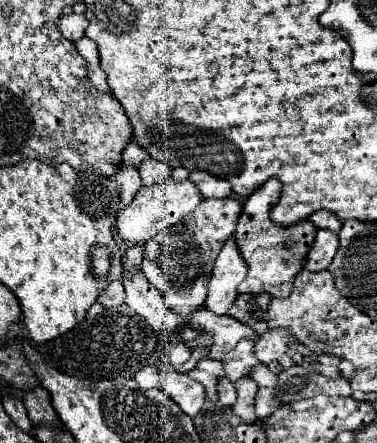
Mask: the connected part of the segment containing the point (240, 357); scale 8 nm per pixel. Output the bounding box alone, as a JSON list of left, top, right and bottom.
[221,339,259,383]

